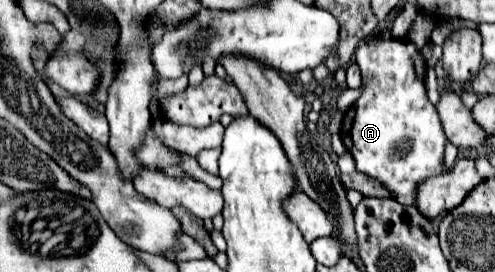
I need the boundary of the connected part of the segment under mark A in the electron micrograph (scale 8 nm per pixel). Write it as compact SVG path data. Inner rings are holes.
M377 38L375 44L361 42L355 52L355 60L361 68L363 90L357 102L345 112L345 118L341 124L341 138L347 150L351 152L351 156L355 158L359 172L373 176L375 180L381 180L393 192L399 204L415 206L419 184L431 176L447 172L445 160L443 160L447 138L445 138L437 108L427 98L425 58L409 38L391 38L391 40Z

